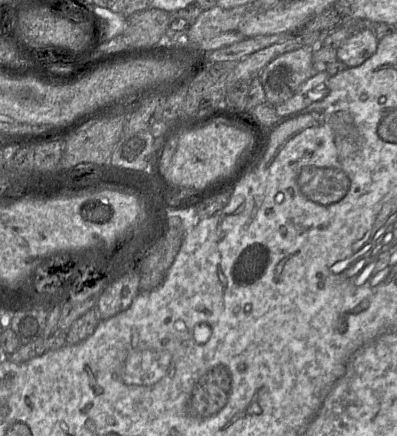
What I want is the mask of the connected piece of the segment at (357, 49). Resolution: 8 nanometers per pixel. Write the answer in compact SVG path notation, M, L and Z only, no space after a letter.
M372 27L357 30L337 49L338 61L348 68L360 66L375 53L377 45Z

